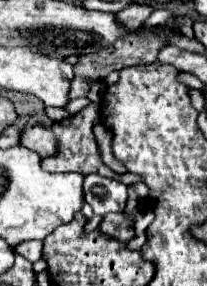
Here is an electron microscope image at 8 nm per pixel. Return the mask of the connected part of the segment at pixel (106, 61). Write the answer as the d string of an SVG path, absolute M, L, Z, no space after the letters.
M132 35L119 38L104 50L92 52L90 56L78 56L74 64L74 80L70 84L70 100L84 98L88 90L88 78L94 82L104 80L112 70L122 70L124 64L150 64L156 62L156 54L162 48L162 42L140 40L140 36Z

